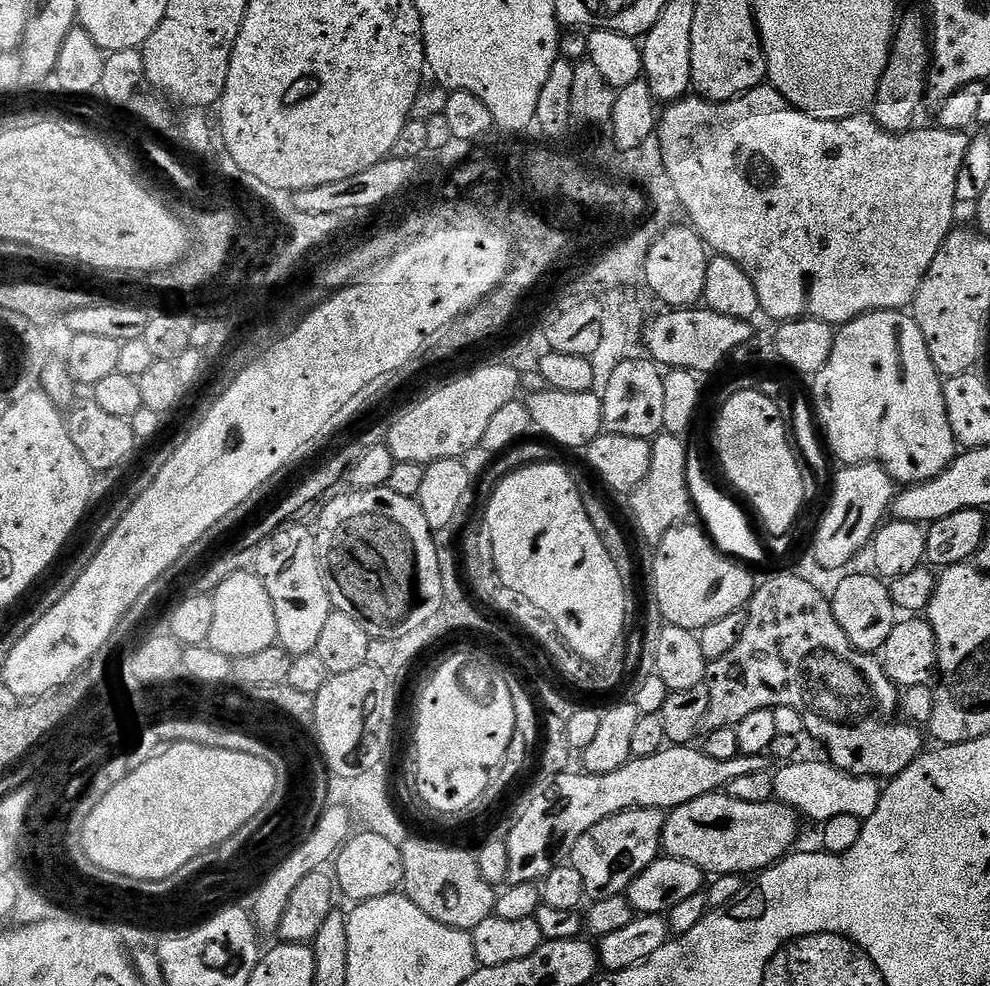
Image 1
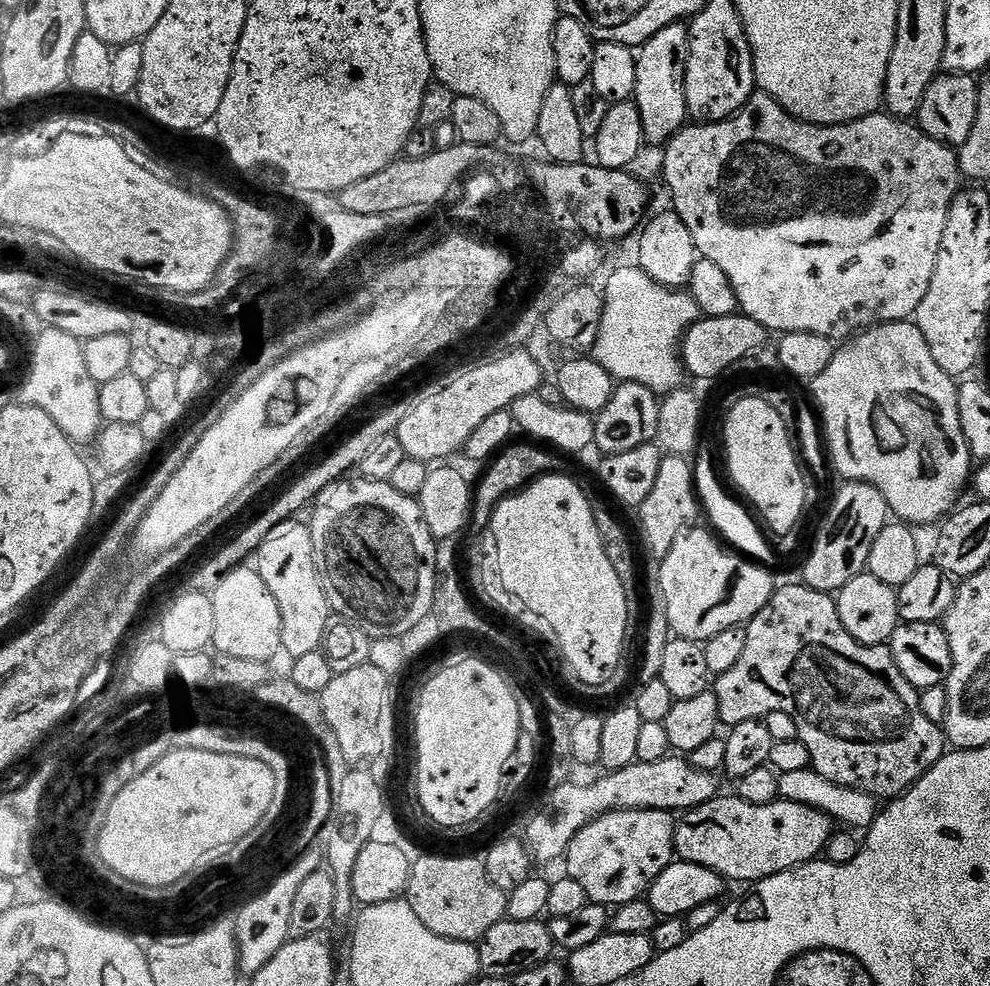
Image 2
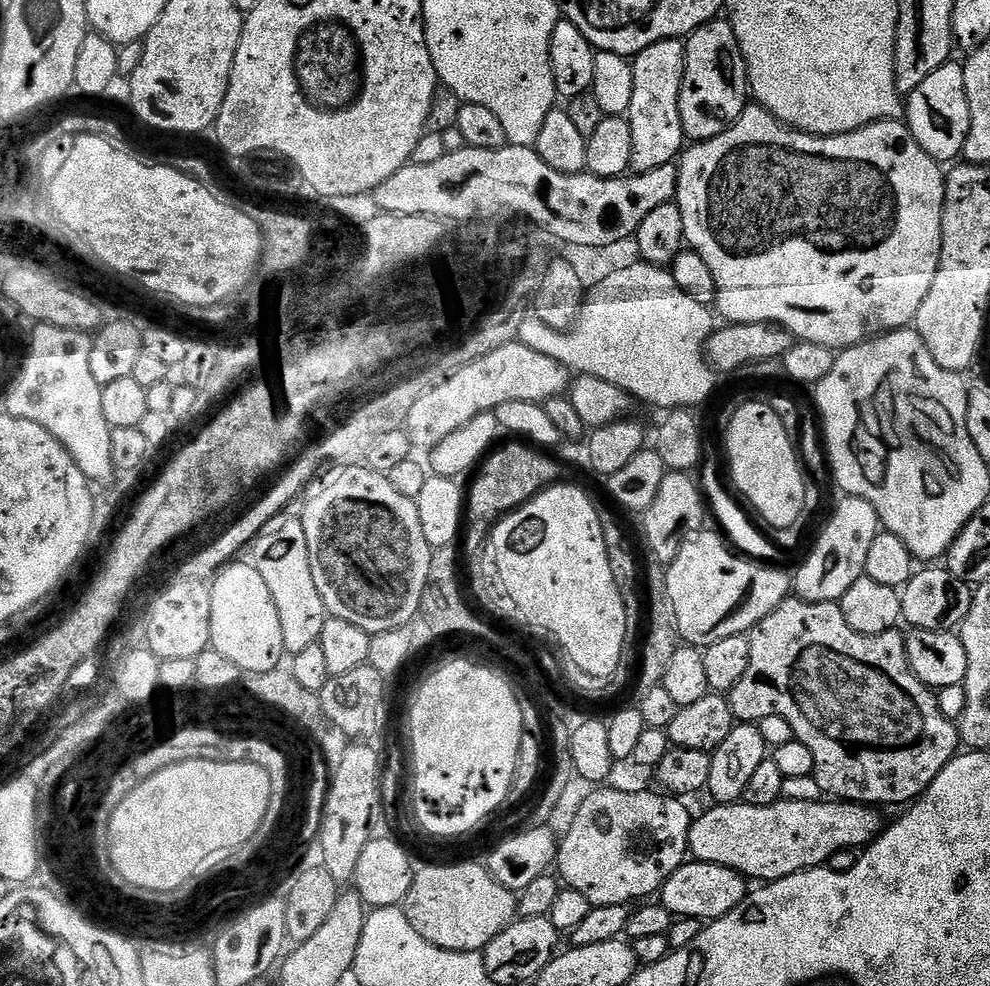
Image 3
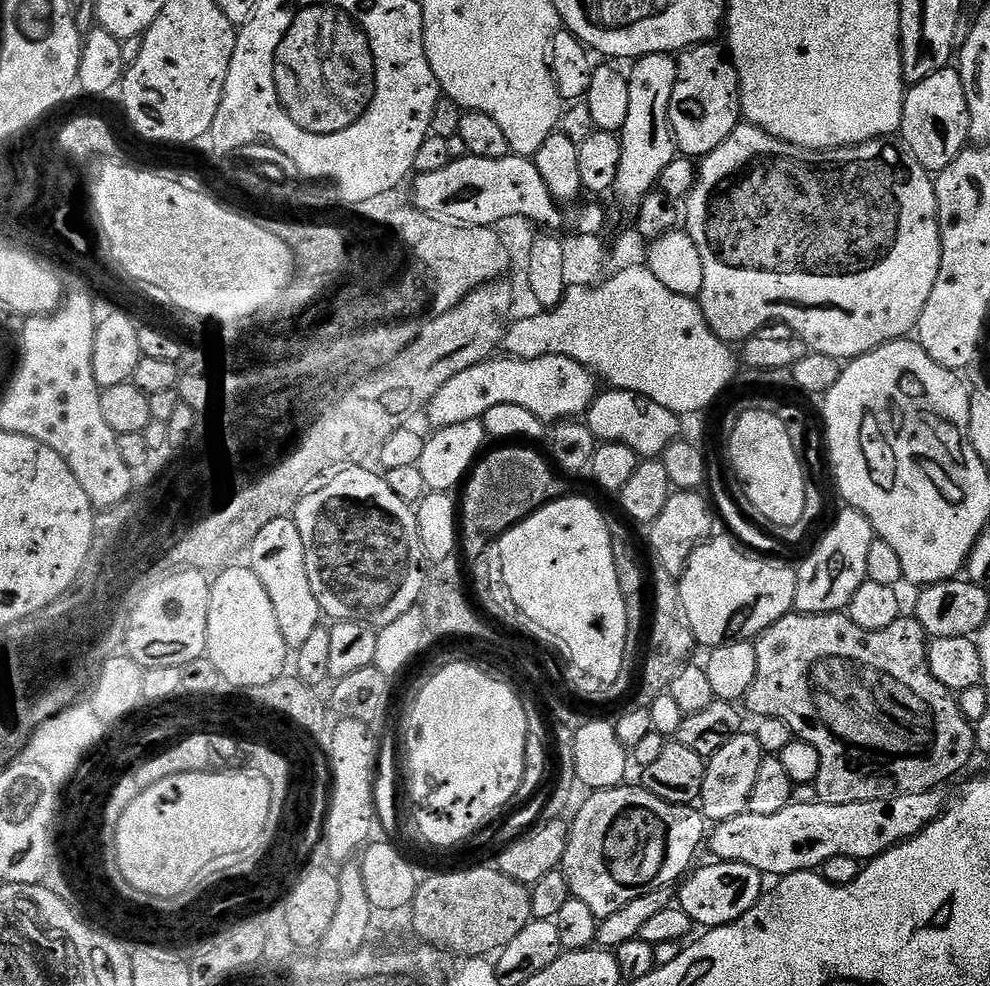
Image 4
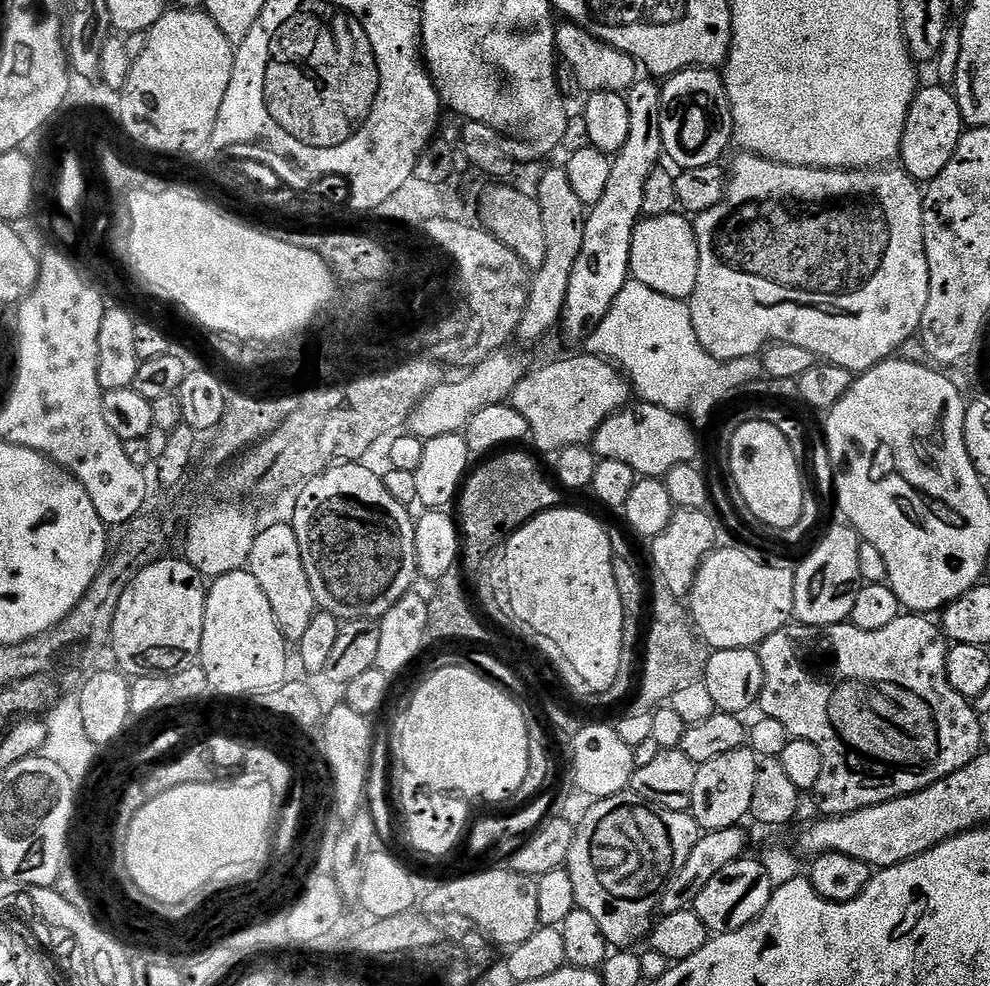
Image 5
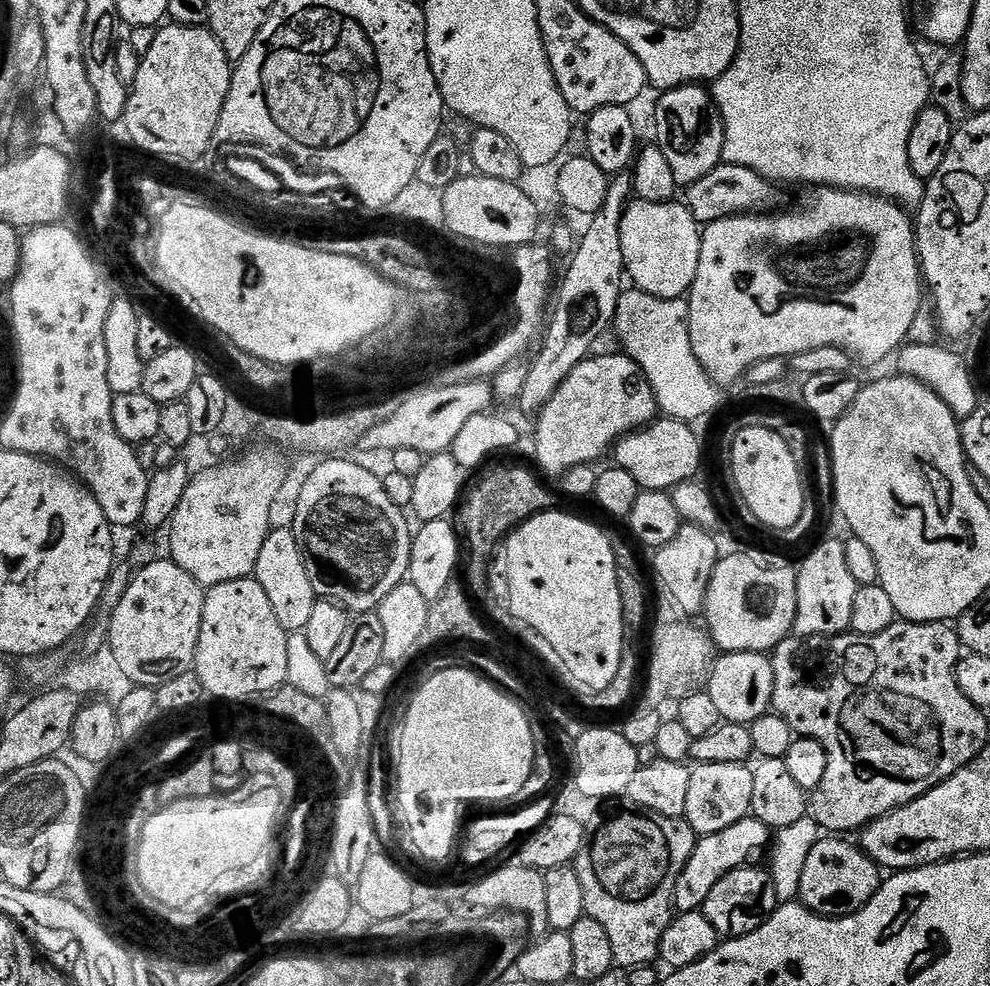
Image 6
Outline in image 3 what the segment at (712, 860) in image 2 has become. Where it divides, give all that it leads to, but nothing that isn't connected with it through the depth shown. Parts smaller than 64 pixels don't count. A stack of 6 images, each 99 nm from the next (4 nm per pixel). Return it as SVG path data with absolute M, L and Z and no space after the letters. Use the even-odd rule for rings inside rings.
M781 798L774 804L754 806L737 802L735 804L716 804L709 812L695 817L689 830L687 851L695 859L726 866L739 872L752 882L771 882L781 880L790 874L798 874L806 868L819 868L827 865L829 858L838 854L838 850L850 848L863 849L872 843L886 827L886 820L879 816L875 807L867 804L849 804L837 802L831 798L795 799Z

